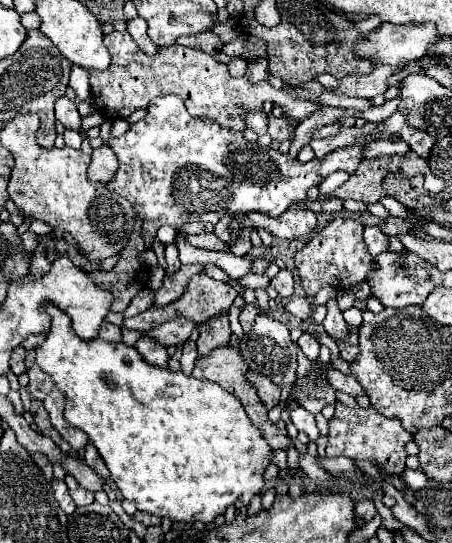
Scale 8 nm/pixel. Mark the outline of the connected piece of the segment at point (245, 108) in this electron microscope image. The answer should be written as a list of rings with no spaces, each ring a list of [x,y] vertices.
[[[110,32],[104,36],[104,44],[112,56],[112,64],[108,70],[98,72],[90,70],[90,86],[92,86],[92,100],[98,106],[98,112],[104,118],[116,120],[116,118],[128,118],[138,108],[146,108],[146,104],[164,94],[176,94],[186,102],[186,108],[192,116],[206,116],[216,120],[222,128],[244,132],[244,114],[250,110],[260,110],[266,100],[276,102],[282,108],[282,116],[288,116],[292,120],[304,120],[310,114],[318,112],[322,104],[292,98],[282,88],[276,90],[270,82],[250,84],[244,76],[232,78],[228,74],[226,64],[216,62],[210,54],[174,44],[170,48],[160,48],[156,56],[146,56],[138,44],[132,40],[128,32]]]

